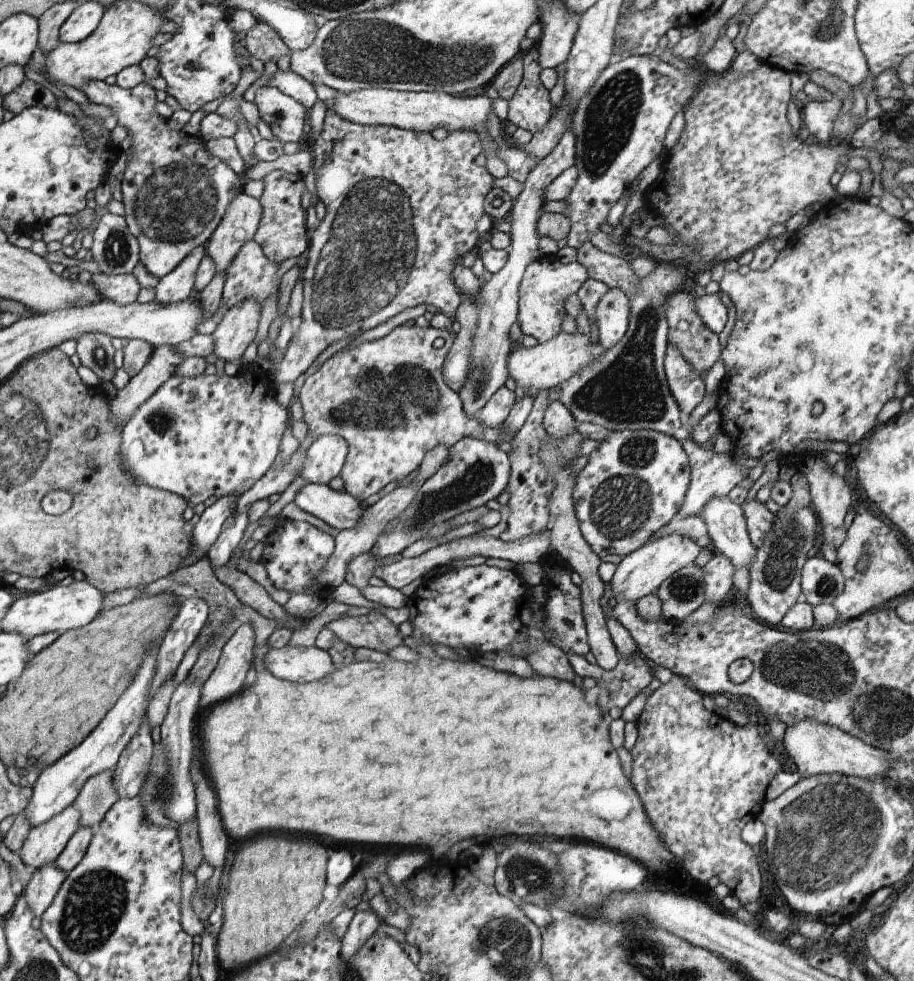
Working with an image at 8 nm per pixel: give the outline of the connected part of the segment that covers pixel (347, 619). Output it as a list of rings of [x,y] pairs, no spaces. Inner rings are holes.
[[[380,611],[360,616],[346,615],[325,627],[332,629],[344,645],[374,649],[387,654],[403,643],[398,634],[399,628]]]

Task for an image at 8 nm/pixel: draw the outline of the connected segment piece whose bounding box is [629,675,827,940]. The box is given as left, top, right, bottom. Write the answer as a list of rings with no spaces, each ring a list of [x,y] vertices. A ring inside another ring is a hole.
[[[673,675],[673,679],[670,680],[669,683],[661,685],[657,690],[652,692],[647,699],[644,710],[636,721],[639,728],[639,735],[634,748],[630,752],[633,759],[632,774],[629,779],[642,801],[650,824],[658,831],[659,836],[663,840],[663,844],[666,846],[666,852],[668,852],[671,858],[678,858],[678,860],[680,860],[680,865],[688,871],[688,874],[690,874],[694,880],[699,880],[706,884],[712,876],[718,876],[720,882],[728,886],[730,893],[737,895],[738,900],[742,905],[762,902],[762,906],[764,906],[763,911],[766,913],[766,922],[768,922],[768,926],[772,928],[772,931],[777,934],[778,938],[785,939],[793,935],[794,933],[789,931],[792,930],[792,928],[798,932],[798,935],[806,936],[806,938],[810,938],[810,940],[818,940],[820,936],[826,937],[827,925],[823,922],[815,921],[810,918],[807,918],[806,920],[788,918],[786,914],[776,912],[775,909],[764,902],[764,896],[762,895],[762,879],[760,879],[760,869],[758,869],[758,858],[756,857],[757,854],[752,851],[752,847],[749,844],[746,844],[741,837],[742,829],[746,826],[746,823],[758,818],[763,804],[766,802],[766,788],[768,788],[768,784],[770,784],[772,778],[782,771],[782,762],[776,758],[775,753],[768,749],[766,742],[764,742],[764,738],[758,733],[758,724],[748,723],[747,725],[738,726],[729,718],[724,718],[719,713],[713,713],[712,711],[704,709],[704,705],[702,705],[703,698],[704,695],[689,686],[684,678]]]

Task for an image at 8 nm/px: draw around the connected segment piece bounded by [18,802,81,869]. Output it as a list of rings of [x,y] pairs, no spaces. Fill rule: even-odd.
[[[74,802],[61,813],[32,827],[18,851],[22,862],[36,869],[54,863],[65,850],[72,835],[79,829],[80,817],[80,809]]]

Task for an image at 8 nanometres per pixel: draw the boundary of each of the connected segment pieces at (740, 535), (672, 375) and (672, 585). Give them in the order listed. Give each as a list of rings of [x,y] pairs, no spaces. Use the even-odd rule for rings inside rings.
[[[727,496],[712,497],[703,506],[701,517],[706,523],[706,528],[711,538],[711,547],[715,552],[726,555],[736,569],[744,568],[745,566],[749,570],[756,547],[749,539],[742,506],[732,502]]]
[[[672,345],[666,347],[664,368],[672,396],[686,418],[703,401],[704,381],[699,370],[695,370]]]
[[[696,563],[687,564],[670,578],[664,580],[656,590],[656,594],[661,600],[662,616],[671,621],[683,621],[694,610],[700,608],[700,605],[706,600],[705,588],[703,567],[698,566]]]

